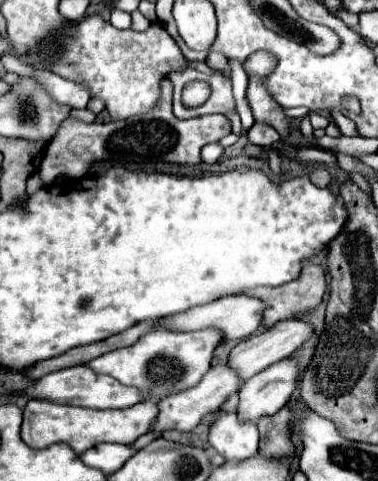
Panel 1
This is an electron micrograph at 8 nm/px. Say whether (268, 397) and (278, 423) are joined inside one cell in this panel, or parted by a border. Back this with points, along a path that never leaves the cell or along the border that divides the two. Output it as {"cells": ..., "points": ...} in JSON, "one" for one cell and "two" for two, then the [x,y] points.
{"cells":"two","points":[[256,421],[261,416],[270,416],[276,414],[278,411],[281,411],[284,407],[287,406]]}

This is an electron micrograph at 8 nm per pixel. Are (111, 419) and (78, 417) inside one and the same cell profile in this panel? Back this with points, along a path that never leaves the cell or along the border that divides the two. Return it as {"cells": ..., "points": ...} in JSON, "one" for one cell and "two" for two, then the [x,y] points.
{"cells":"one","points":[[95,423]]}

